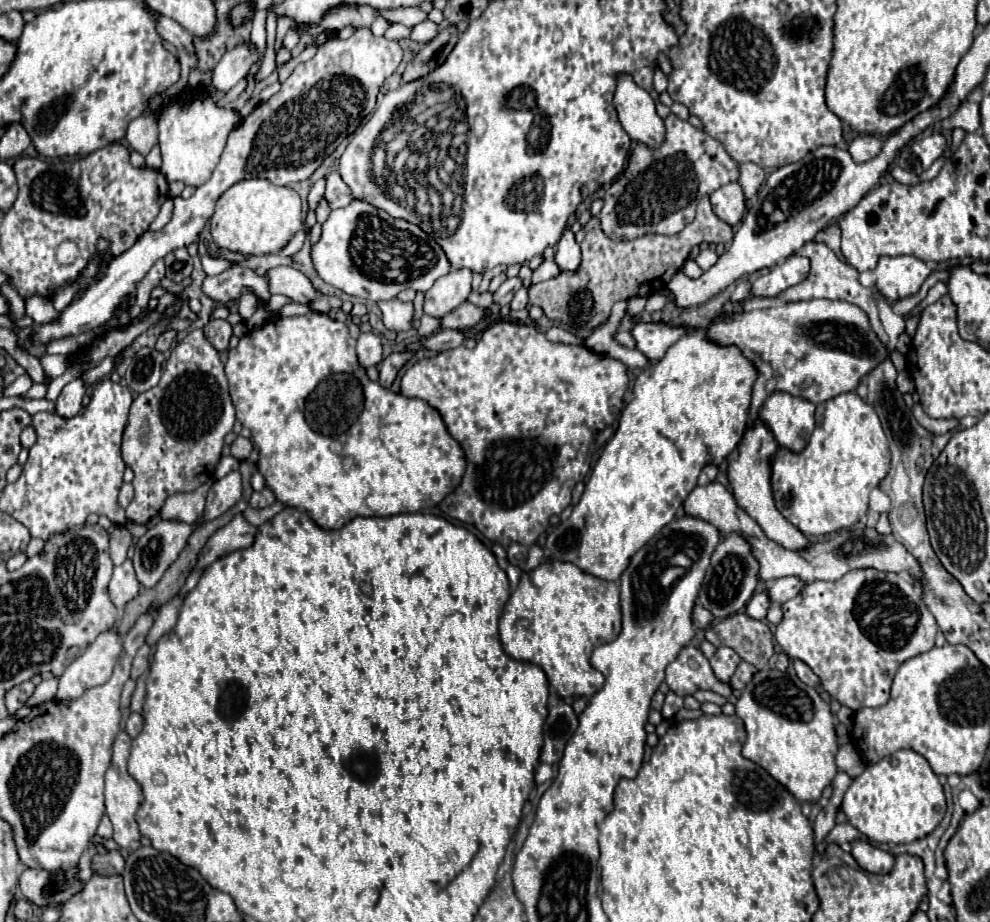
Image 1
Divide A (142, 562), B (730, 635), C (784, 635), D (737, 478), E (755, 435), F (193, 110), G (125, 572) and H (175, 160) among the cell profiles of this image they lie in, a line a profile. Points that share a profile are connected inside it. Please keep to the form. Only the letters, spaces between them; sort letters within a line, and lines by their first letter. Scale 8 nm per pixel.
A
B
C
D E
F H
G

